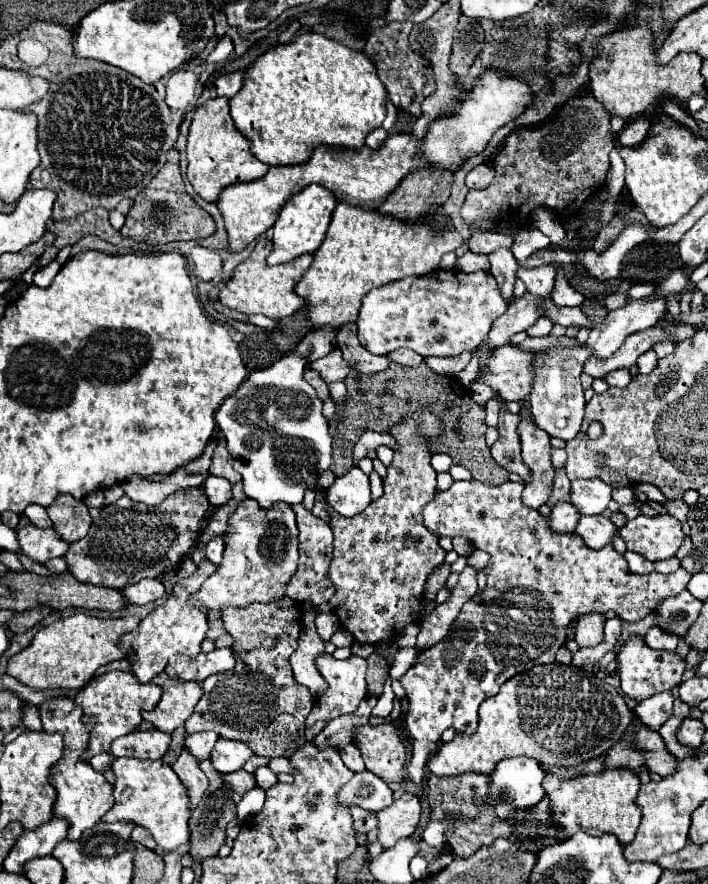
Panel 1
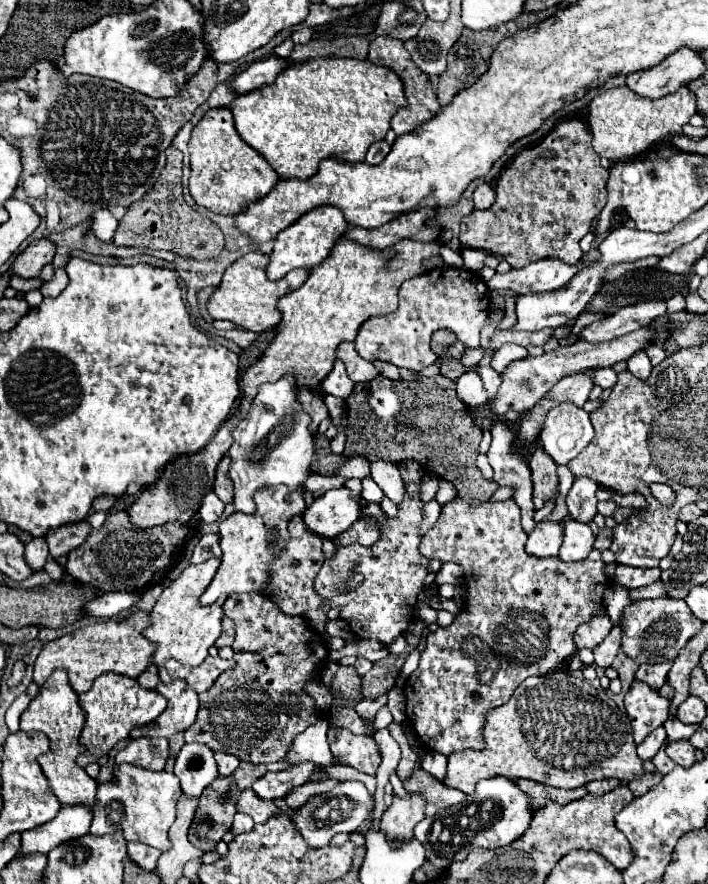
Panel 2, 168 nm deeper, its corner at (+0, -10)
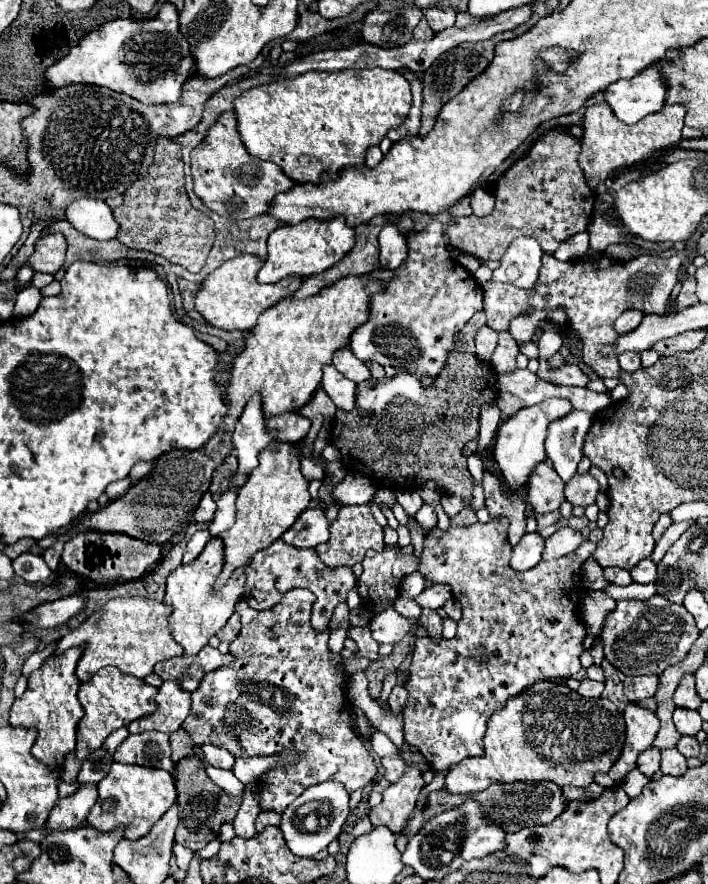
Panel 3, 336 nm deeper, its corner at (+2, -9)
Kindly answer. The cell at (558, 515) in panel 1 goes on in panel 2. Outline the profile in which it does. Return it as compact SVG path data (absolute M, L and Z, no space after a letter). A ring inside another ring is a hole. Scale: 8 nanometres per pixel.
M542 520L536 524L534 532L530 532L526 542L526 552L532 556L556 556L564 540L564 524L562 522L550 522Z

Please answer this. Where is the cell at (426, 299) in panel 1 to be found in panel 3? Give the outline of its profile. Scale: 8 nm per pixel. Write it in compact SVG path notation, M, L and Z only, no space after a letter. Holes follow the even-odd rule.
M430 221L422 231L406 235L406 243L408 257L394 271L394 279L384 283L384 291L372 295L370 317L352 333L350 349L360 361L376 361L382 367L390 365L396 371L406 371L416 377L438 377L438 373L446 365L448 353L454 349L458 333L476 311L482 311L482 291L472 275L468 275L468 271L464 271L460 263L446 255L450 247L444 241L442 223Z

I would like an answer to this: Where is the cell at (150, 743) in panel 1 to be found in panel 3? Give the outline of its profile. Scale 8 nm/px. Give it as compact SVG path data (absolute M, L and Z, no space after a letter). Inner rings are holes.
M136 733L128 735L122 745L114 751L114 761L126 765L144 765L164 769L168 773L174 771L174 763L170 759L170 743L166 733Z

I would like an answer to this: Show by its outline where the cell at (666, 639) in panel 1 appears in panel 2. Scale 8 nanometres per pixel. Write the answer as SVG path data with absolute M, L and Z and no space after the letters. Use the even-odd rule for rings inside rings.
M672 660L666 662L646 662L638 668L636 672L636 680L642 680L646 684L650 684L652 688L662 688L662 684L666 682L666 674L672 666Z

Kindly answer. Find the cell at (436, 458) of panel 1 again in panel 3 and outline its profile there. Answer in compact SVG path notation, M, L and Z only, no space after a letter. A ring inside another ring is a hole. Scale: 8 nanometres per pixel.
M400 489L398 495L396 495L396 501L402 505L402 509L404 509L410 517L414 517L416 511L424 505L422 497L420 497L416 491L410 491L410 489Z

